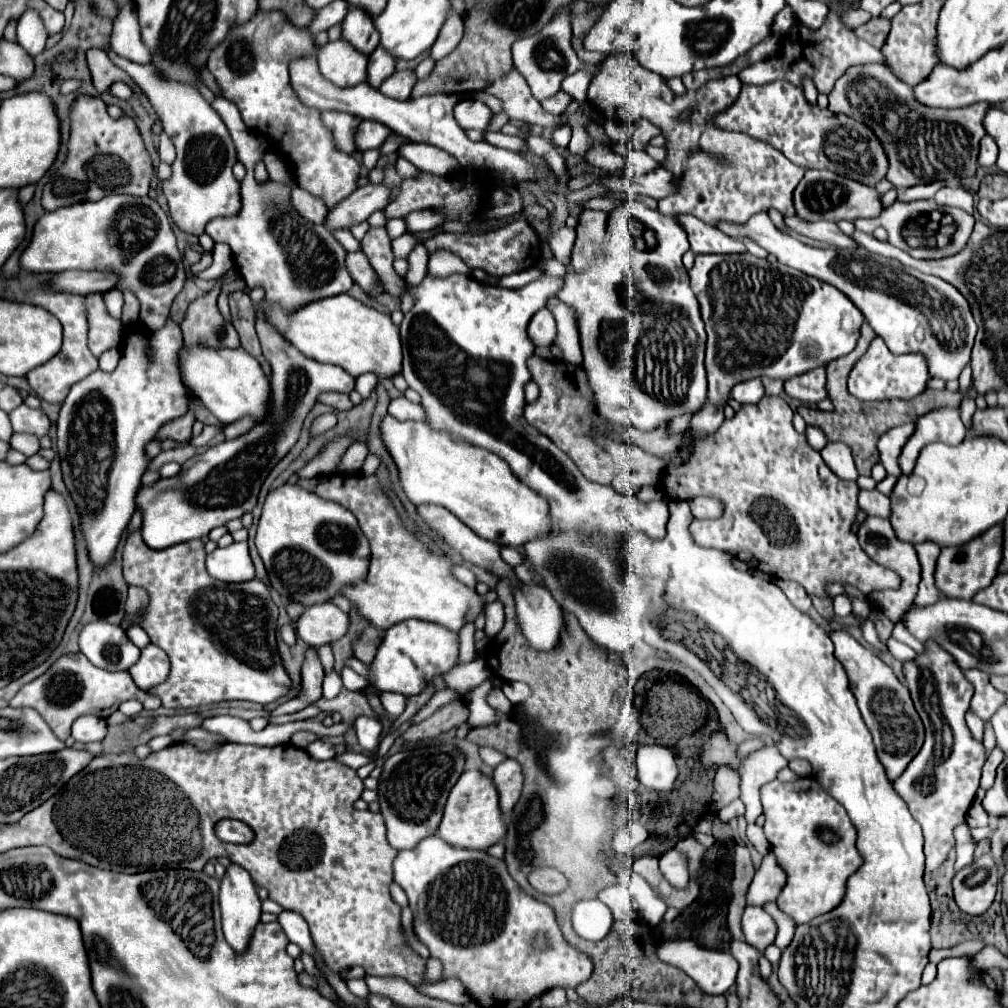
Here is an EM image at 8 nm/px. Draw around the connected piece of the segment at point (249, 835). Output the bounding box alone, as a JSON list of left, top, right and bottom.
[215,820,253,844]

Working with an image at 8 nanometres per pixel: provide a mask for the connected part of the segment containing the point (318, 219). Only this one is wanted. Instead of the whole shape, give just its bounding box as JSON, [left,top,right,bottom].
[291,186,327,224]

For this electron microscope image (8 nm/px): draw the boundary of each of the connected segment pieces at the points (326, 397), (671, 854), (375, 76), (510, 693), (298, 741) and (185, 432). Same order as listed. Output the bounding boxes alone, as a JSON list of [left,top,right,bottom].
[[319,392,353,410],[659,850,689,890],[367,46,395,88],[501,682,531,706],[291,730,319,748],[157,406,195,442]]

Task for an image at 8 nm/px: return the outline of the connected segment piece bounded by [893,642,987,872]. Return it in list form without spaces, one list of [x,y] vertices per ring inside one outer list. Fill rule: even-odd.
[[[927,642],[925,648],[927,648],[925,654],[917,656],[913,662],[903,664],[903,672],[905,672],[915,708],[919,710],[919,706],[921,706],[921,720],[925,724],[925,744],[923,744],[921,752],[911,760],[907,770],[893,782],[893,786],[901,794],[901,798],[907,802],[909,812],[913,814],[913,818],[921,824],[925,839],[924,854],[927,856],[925,864],[927,864],[927,872],[931,872],[947,858],[949,850],[955,846],[953,828],[957,824],[965,822],[965,814],[971,808],[975,792],[979,788],[981,768],[983,768],[983,762],[985,762],[987,754],[985,756],[951,756],[951,752],[985,752],[983,744],[973,740],[973,736],[971,736],[971,732],[965,724],[965,714],[969,710],[969,700],[973,696],[973,688],[965,680],[963,670],[955,664],[951,654],[947,654],[943,648],[939,648],[933,642]]]

